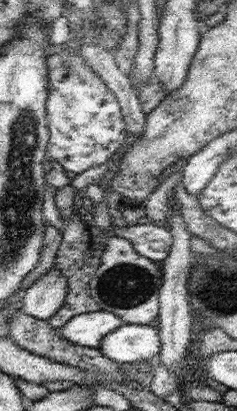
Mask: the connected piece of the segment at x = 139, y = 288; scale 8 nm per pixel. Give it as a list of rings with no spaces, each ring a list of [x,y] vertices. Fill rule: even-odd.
[[[110,228],[101,229],[105,236],[100,266],[89,283],[89,293],[102,311],[117,314],[124,323],[155,324],[159,315],[159,288],[162,287],[163,272],[160,264],[138,254],[133,244],[116,235]]]

